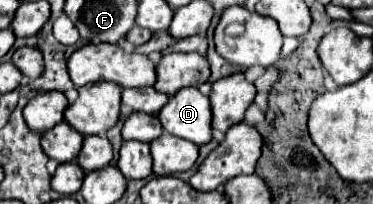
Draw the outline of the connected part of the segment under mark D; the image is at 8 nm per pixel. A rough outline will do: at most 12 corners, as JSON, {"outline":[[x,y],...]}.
{"outline":[[183,88],[159,112],[165,132],[213,138],[209,98]]}

